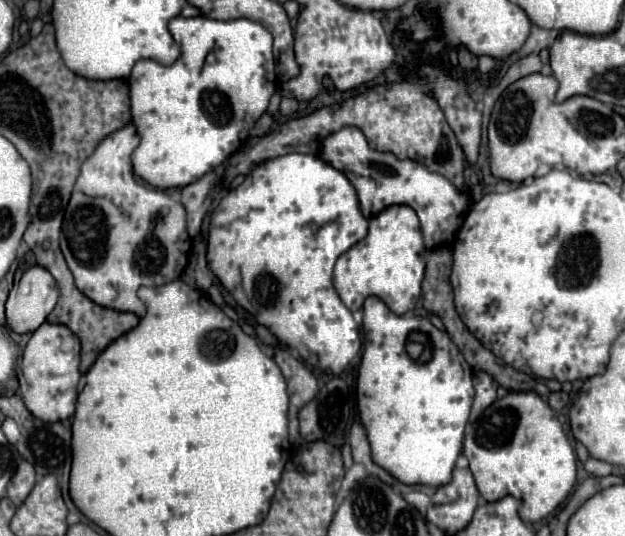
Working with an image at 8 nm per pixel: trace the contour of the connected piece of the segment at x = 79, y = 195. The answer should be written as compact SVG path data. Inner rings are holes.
M128 124L106 136L94 154L82 164L82 172L66 208L60 248L70 272L74 274L76 288L84 296L104 308L134 312L142 318L146 314L146 306L136 294L138 288L162 286L166 282L178 280L188 262L190 236L186 232L186 210L181 203L181 188L157 189L134 174L130 156L138 142L140 138L134 124Z

